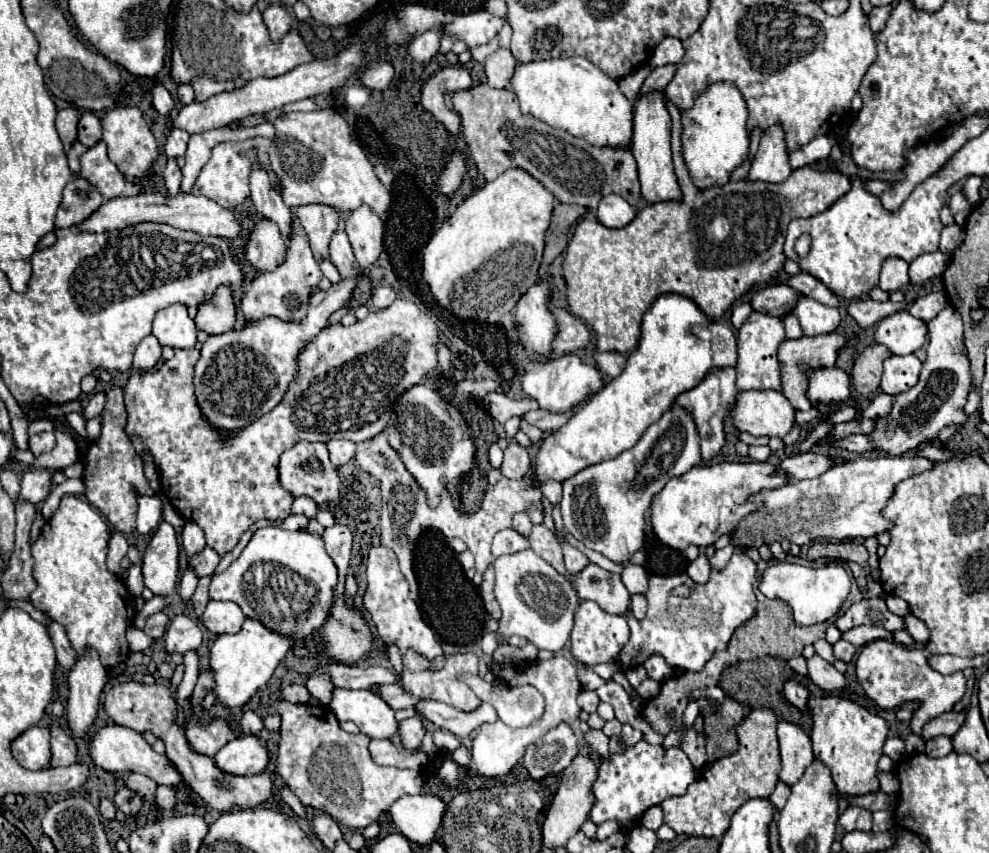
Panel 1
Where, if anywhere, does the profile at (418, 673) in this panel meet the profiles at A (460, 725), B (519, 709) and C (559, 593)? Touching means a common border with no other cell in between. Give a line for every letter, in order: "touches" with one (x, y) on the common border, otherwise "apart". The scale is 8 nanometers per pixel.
A: touches (451, 705)
B: touches (468, 685)
C: apart

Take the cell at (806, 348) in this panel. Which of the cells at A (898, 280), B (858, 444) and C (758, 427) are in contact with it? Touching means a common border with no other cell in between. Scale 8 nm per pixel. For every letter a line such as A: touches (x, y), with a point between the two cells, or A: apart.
A: apart
B: apart
C: touches (788, 400)

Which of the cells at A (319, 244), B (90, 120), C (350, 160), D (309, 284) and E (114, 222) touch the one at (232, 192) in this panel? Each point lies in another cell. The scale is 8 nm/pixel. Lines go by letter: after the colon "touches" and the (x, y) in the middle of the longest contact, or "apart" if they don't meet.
A: apart
B: apart
C: touches (271, 167)
D: apart
E: touches (210, 198)

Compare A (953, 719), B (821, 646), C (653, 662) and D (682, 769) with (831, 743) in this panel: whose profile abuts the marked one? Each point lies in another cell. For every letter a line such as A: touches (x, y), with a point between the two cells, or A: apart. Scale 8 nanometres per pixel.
A: apart
B: apart
C: apart
D: apart

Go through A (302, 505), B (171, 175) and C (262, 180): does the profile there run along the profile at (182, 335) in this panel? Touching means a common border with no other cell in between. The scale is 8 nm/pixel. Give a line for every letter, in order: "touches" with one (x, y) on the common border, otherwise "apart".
A: apart
B: apart
C: apart

